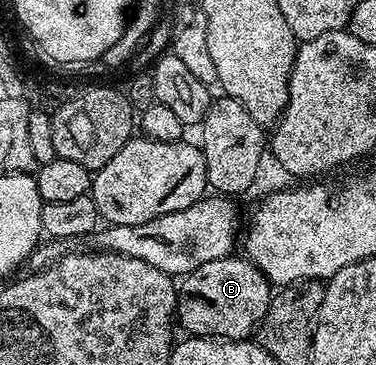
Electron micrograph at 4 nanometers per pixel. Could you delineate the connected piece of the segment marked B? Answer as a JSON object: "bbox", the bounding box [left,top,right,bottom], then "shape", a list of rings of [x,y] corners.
{"bbox":[177,256,273,340],"shape":[[[228,256],[209,260],[193,272],[182,275],[177,286],[177,322],[195,336],[210,336],[216,340],[247,340],[252,337],[251,329],[258,327],[273,297],[272,283],[245,256]]]}

